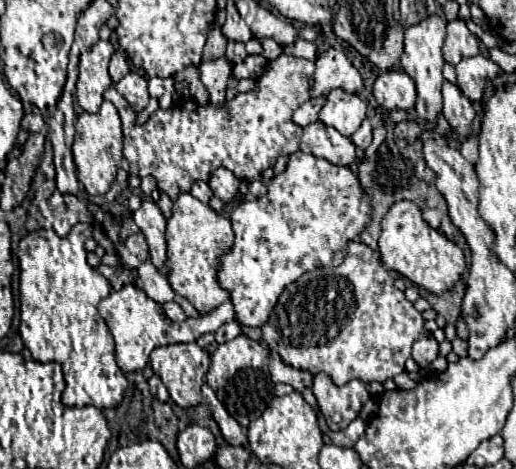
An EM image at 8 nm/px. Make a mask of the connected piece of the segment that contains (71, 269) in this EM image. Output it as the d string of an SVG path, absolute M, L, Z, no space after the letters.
M76 223L66 237L58 237L52 229L38 229L22 237L18 245L20 261L20 335L32 357L40 363L56 361L64 369L66 389L62 403L70 407L94 405L98 409L116 407L126 391L126 377L114 361L114 339L98 315L98 303L110 295L112 287L104 275L92 269L86 261L84 241L92 235L92 225Z

